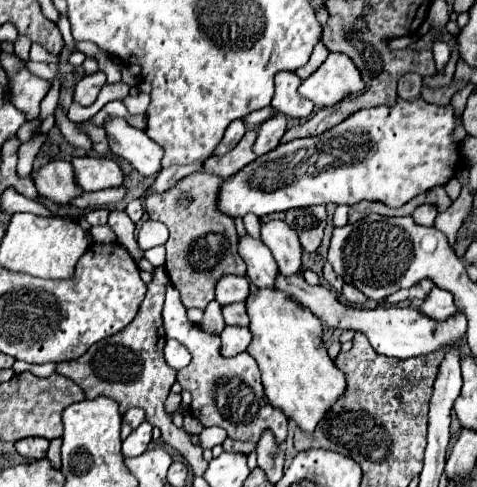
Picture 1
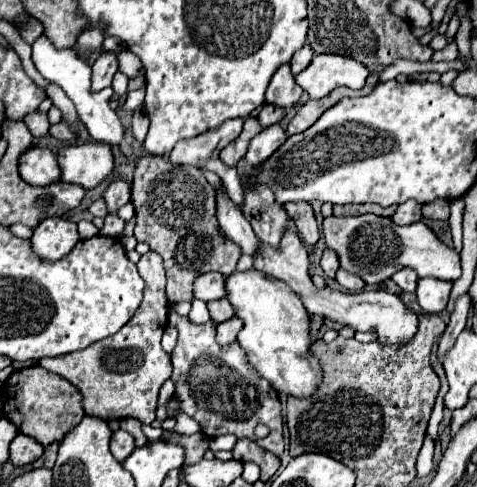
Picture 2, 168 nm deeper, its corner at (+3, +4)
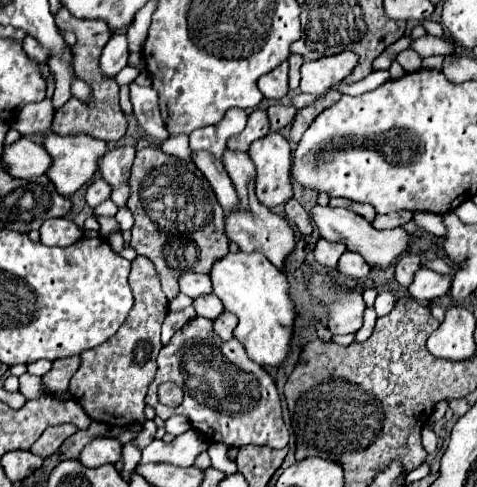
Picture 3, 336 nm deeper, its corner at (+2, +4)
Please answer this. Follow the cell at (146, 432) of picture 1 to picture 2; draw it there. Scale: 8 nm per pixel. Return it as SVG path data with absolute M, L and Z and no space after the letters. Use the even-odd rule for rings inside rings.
M119 429L119 431L113 433L113 437L111 437L111 453L113 453L113 457L115 457L117 461L123 463L123 461L133 453L133 449L135 449L133 437L131 437L127 431Z

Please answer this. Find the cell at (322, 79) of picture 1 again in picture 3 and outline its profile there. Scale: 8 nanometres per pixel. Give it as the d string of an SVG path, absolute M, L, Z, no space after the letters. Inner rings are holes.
M344 51L332 57L322 57L316 61L306 61L302 65L300 89L302 93L322 95L334 83L344 81L354 71L356 65L358 65L358 57L352 51Z

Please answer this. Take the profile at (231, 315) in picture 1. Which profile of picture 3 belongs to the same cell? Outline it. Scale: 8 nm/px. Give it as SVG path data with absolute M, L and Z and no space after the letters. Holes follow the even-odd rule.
M214 293L194 299L194 307L196 307L196 313L200 317L208 317L212 321L224 313L224 305L222 305L222 301Z

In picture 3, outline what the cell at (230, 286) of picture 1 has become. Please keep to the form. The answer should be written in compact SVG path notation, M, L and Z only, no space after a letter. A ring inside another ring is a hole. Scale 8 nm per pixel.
M184 273L184 277L180 277L180 291L192 299L200 297L200 295L208 295L212 293L212 281L208 275L198 275L198 273Z

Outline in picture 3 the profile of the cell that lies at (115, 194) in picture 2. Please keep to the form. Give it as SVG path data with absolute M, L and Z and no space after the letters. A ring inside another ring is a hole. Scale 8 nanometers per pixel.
M118 147L108 151L102 161L100 161L100 173L102 179L112 187L112 195L110 199L118 205L124 207L128 197L130 197L130 169L132 169L132 161L134 161L134 153L136 147Z

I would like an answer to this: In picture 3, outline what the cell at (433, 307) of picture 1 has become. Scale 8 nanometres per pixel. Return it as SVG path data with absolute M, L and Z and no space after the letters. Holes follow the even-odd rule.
M422 267L414 275L414 281L408 287L408 291L416 301L432 301L432 299L440 299L448 293L450 281L452 281L450 275L440 275L428 267Z

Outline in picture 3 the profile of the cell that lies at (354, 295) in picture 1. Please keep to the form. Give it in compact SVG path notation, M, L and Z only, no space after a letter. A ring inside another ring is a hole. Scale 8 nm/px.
M346 251L338 261L338 271L350 279L364 279L370 273L370 267L358 253Z

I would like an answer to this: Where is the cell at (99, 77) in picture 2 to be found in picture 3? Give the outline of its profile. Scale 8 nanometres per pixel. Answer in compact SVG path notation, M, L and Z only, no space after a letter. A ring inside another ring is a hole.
M124 33L112 35L112 39L106 43L102 57L100 57L100 69L104 77L116 77L128 61L128 43Z

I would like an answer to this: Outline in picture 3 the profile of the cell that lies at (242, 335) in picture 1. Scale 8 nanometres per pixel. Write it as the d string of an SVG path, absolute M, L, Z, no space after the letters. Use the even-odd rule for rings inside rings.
M224 311L224 313L214 321L214 331L216 331L216 335L218 335L222 341L228 341L228 339L232 339L232 331L234 331L236 325L238 325L236 315Z

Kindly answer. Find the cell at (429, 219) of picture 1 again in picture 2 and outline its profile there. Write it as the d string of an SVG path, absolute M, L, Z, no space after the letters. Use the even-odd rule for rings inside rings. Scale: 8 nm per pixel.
M405 201L401 203L395 213L391 215L391 219L397 223L397 225L409 225L409 223L415 223L421 219L421 205L417 201Z

